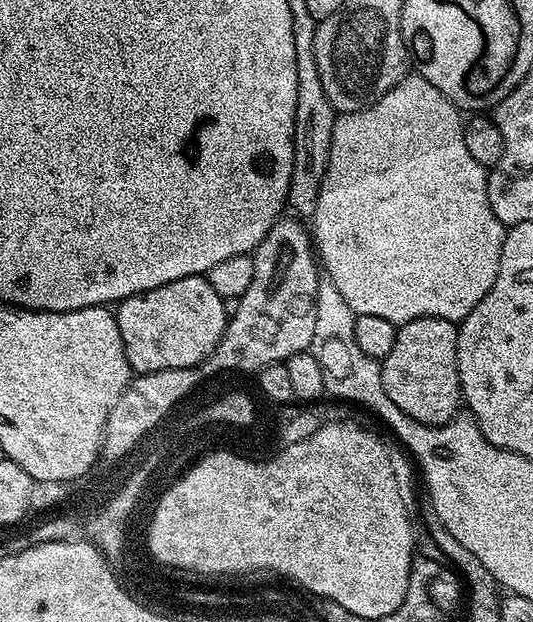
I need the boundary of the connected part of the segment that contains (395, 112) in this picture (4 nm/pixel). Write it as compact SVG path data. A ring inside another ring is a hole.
M407 73L384 96L380 96L362 110L351 114L338 114L332 128L332 148L328 156L328 172L324 172L324 184L320 184L320 196L316 200L316 212L312 216L312 241L317 257L324 269L325 277L344 300L348 300L355 315L384 316L384 320L395 324L411 322L417 318L443 318L460 324L488 296L492 284L496 284L496 272L500 272L500 252L504 248L507 227L496 220L492 204L488 204L487 167L476 164L475 158L468 154L468 144L464 144L464 114L449 98L418 73Z

